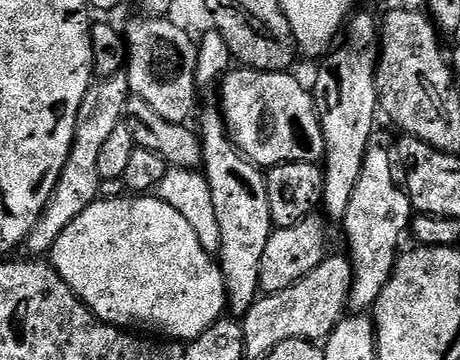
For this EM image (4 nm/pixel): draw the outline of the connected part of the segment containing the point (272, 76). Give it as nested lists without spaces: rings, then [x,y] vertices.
[[[232,69],[219,84],[220,100],[218,106],[224,116],[228,136],[236,144],[244,158],[261,169],[277,167],[280,163],[320,163],[324,157],[324,134],[320,118],[316,112],[316,101],[311,90],[308,91],[292,76],[282,71],[254,71],[251,69]]]

